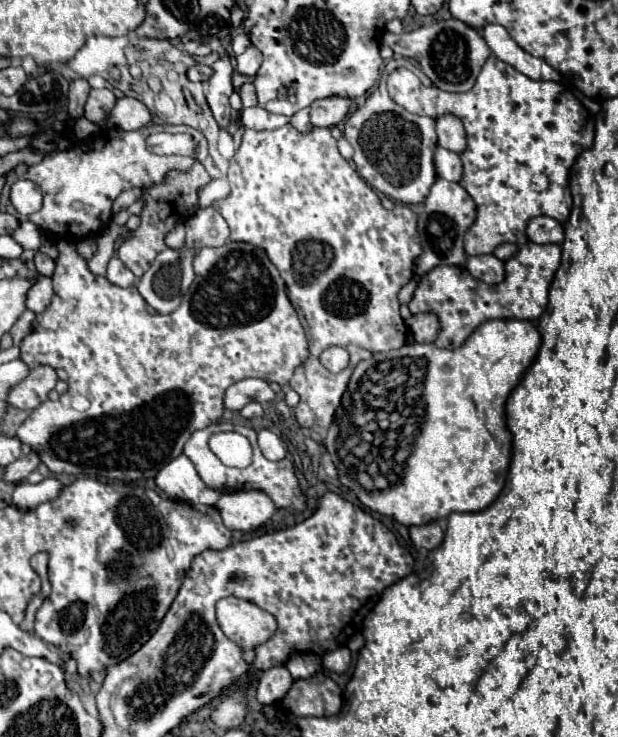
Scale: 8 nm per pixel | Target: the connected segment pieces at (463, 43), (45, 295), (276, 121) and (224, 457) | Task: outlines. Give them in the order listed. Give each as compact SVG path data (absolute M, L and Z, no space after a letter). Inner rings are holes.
M455 18L439 20L431 26L417 28L409 34L407 32L391 34L385 30L381 42L385 46L389 46L395 54L417 60L421 64L423 72L431 78L431 82L445 92L467 92L467 90L471 90L471 86L475 84L475 76L479 74L479 70L483 68L485 60L491 54L483 36L475 28L471 28L465 22L455 20Z
M39 272L33 278L35 278L35 286L31 286L31 290L27 292L25 306L27 306L27 310L39 314L49 306L51 298L53 298L53 282L49 276L43 276Z
M253 106L253 108L245 108L241 112L241 122L245 128L253 128L253 130L273 130L279 126L285 126L291 122L289 116L283 114L271 114L267 110L263 110L261 106Z
M217 432L209 438L211 452L227 466L247 468L251 464L251 444L239 432Z

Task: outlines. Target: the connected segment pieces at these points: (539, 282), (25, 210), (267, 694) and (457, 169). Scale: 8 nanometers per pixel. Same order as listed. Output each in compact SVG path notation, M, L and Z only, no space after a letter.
M527 242L519 252L505 264L505 280L501 284L485 284L475 280L467 268L461 266L437 266L425 276L421 276L409 310L433 312L441 322L441 336L437 336L435 346L439 348L459 348L473 330L477 330L485 320L537 320L547 308L547 292L555 270L559 268L561 246L559 244L535 244Z
M19 178L13 186L11 186L11 202L15 206L15 210L23 216L29 216L33 212L39 210L41 202L43 202L43 194L39 190L39 186L31 180Z
M285 665L264 671L257 686L257 700L261 704L277 704L286 695L293 682L294 679Z
M437 148L437 154L435 154L435 166L437 166L439 178L451 180L451 182L459 182L459 180L461 180L463 166L461 166L459 154L455 154L455 152L451 152L451 150Z

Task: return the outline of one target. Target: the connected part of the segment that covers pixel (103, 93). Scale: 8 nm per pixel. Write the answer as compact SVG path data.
M101 88L101 90L91 90L87 104L85 104L85 118L91 122L101 122L107 112L111 112L115 106L115 96L111 90Z

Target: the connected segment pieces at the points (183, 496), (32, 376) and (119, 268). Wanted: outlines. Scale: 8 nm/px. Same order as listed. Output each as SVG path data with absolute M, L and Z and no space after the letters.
M181 454L159 470L155 484L171 498L183 500L189 504L215 504L221 492L207 488L199 474L195 472L193 462Z
M51 366L31 368L29 376L9 390L7 402L19 410L33 410L47 400L47 394L55 388L55 384L57 374Z
M113 256L109 266L107 266L107 280L113 282L115 286L121 286L121 288L129 288L135 284L135 274L131 274L131 270L127 270L127 266L123 266L123 262Z

